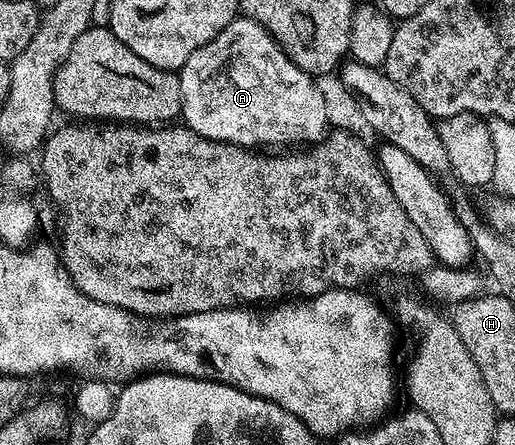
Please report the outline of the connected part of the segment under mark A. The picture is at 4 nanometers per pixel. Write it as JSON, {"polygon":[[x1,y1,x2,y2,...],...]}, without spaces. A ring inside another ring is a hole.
{"polygon":[[237,16,233,22,226,24,226,28,222,28,222,32,218,32,218,36,214,36,214,40,210,40,202,48,198,48,198,52,194,52,190,56,190,60,186,60,186,64,178,73,182,84,182,108,180,111,183,125,193,130,198,136,208,138,212,142,225,142,231,146,245,148,260,148,256,146,300,146,296,148,304,148,307,147,304,146,307,142,323,143,329,133,330,125,326,116,326,105,322,92,316,86,316,78,302,68,298,68,298,64,292,62,287,52,272,39,272,34,266,28,259,26,252,18]]}

